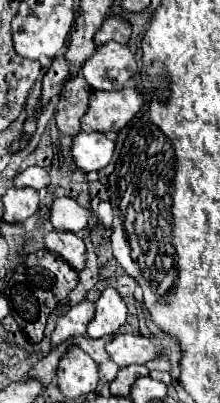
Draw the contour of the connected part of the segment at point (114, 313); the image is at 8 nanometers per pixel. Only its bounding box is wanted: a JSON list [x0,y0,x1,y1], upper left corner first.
[88,288,126,338]

